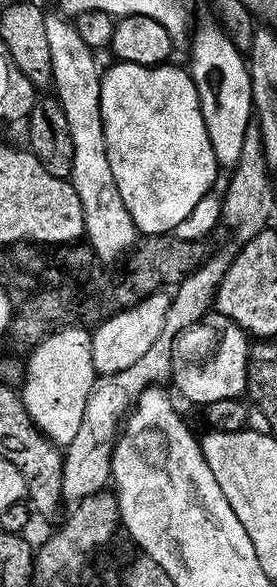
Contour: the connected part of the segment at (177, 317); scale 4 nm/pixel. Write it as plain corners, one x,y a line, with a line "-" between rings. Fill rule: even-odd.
233,250
217,255
214,253
208,257
201,269
176,289
161,336
157,338
153,347
149,348
148,355
144,359
133,360
127,364
127,368
107,376
100,375
96,379
94,388
90,392
89,404
86,405
81,431
77,432
76,439
67,447
64,455
62,492
68,503
78,504
91,495
102,493
110,485
112,456
115,454
115,446
124,420
139,402
141,395
163,383
161,381
165,379
168,381
172,377
176,340
190,327
200,325
206,319
204,317
208,312
212,311
216,294
235,261
235,255

